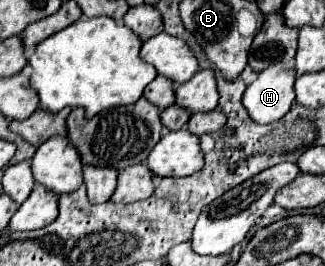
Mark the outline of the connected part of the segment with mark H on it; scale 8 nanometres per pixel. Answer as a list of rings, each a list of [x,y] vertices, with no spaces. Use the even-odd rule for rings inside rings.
[[[291,62],[289,64],[273,64],[269,68],[265,68],[263,72],[259,72],[257,80],[247,86],[245,96],[243,96],[243,104],[249,112],[249,116],[257,124],[271,124],[271,122],[277,122],[279,118],[283,118],[289,112],[291,102],[295,100],[295,90],[293,90],[295,78],[297,78],[297,72]]]

